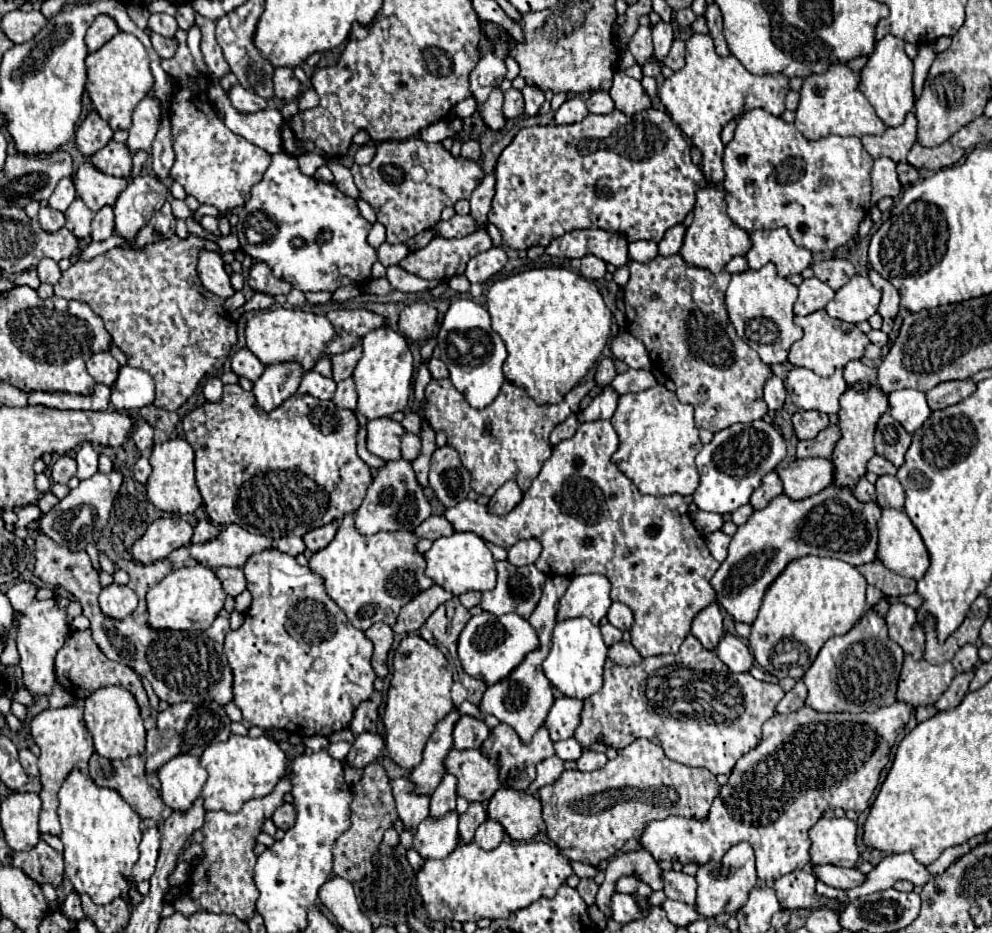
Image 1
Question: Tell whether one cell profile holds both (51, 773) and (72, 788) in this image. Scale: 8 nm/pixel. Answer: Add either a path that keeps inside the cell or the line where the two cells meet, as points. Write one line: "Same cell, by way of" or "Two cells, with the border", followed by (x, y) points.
Two cells, with the border (59, 837), (61, 826), (57, 817), (58, 792), (66, 778), (74, 770), (87, 773)

